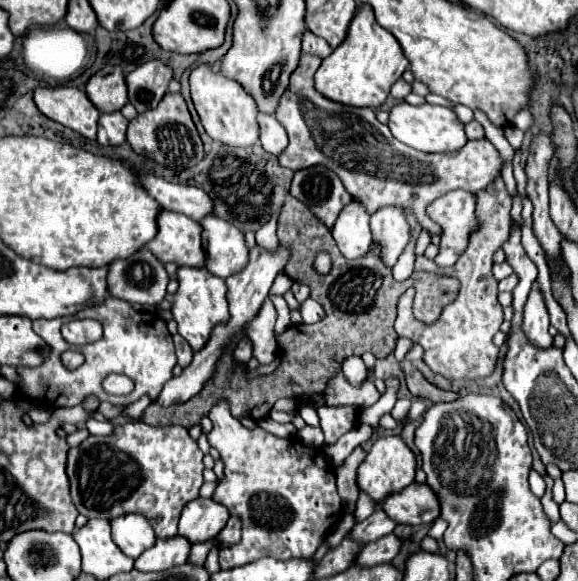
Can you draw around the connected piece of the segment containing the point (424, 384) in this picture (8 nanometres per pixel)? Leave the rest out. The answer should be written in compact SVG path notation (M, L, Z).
M402 362L402 368L406 372L406 384L410 388L410 392L418 398L426 398L426 400L432 400L432 402L452 402L458 398L456 392L446 392L446 390L440 390L436 388L434 384L430 384L420 370L416 370L414 364L410 362Z

